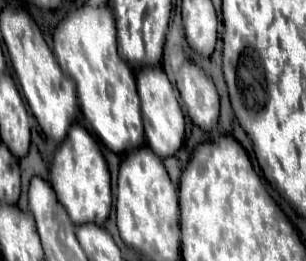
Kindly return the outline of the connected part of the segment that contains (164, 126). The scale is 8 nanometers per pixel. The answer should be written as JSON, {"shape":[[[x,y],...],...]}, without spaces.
{"shape":[[[161,67],[141,69],[141,71],[137,71],[135,77],[137,77],[137,93],[141,99],[141,115],[143,115],[147,145],[161,159],[177,155],[177,151],[183,147],[183,135],[185,135],[185,117],[183,117],[183,111],[177,101],[177,89],[169,83],[169,79]]]}

